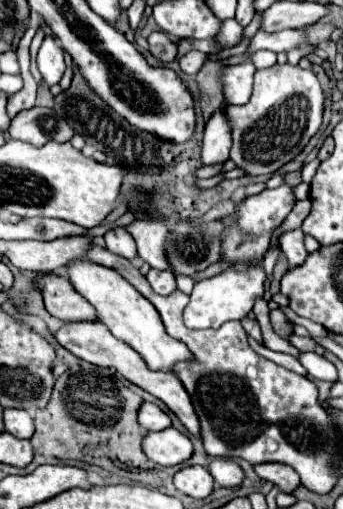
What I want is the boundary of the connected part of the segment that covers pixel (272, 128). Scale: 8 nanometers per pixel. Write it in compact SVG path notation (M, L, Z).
M290 63L258 69L254 91L244 107L226 107L224 117L232 131L230 159L246 175L272 175L282 165L296 159L310 137L320 129L324 93L312 69Z

